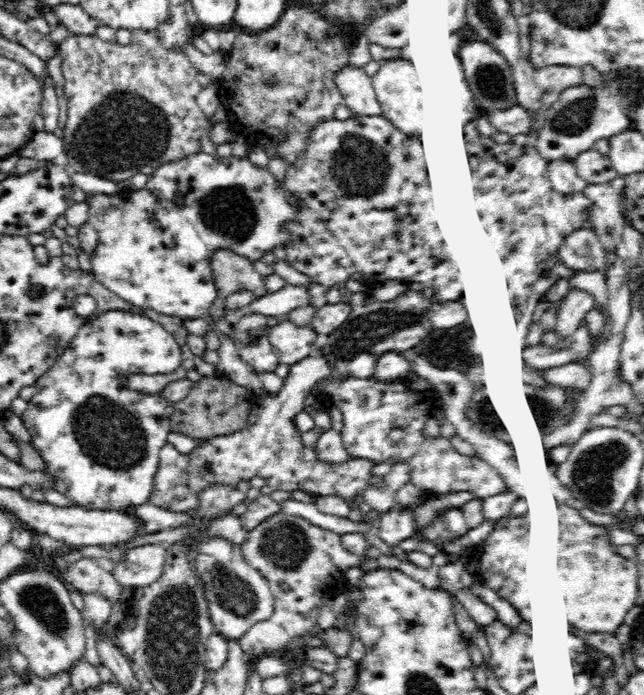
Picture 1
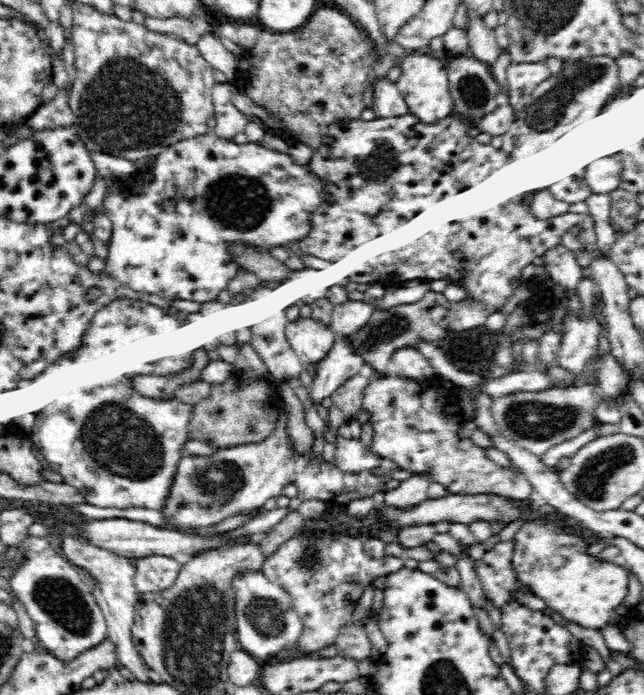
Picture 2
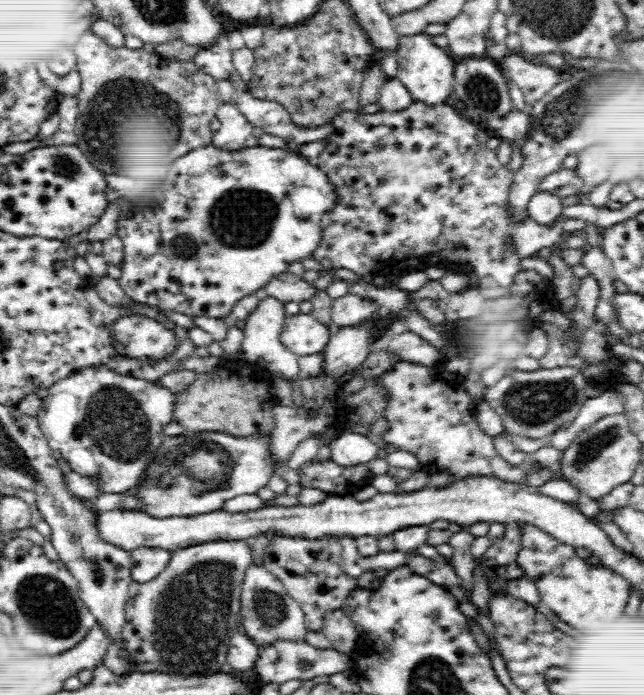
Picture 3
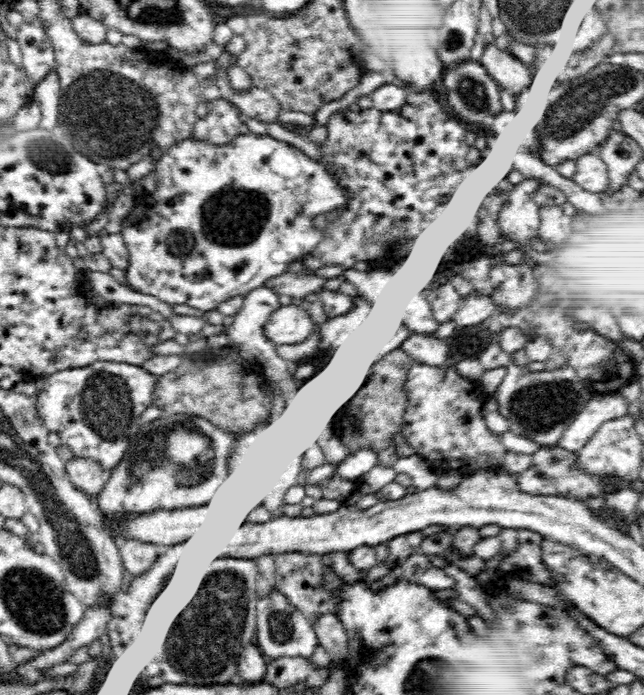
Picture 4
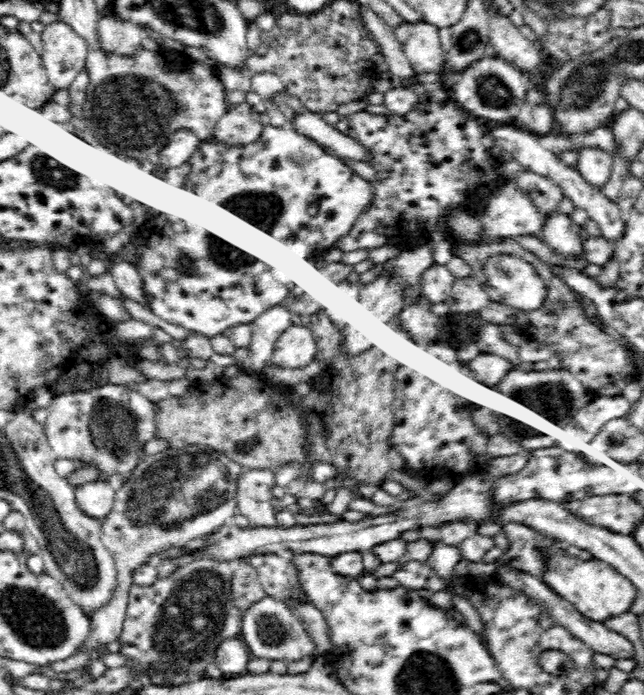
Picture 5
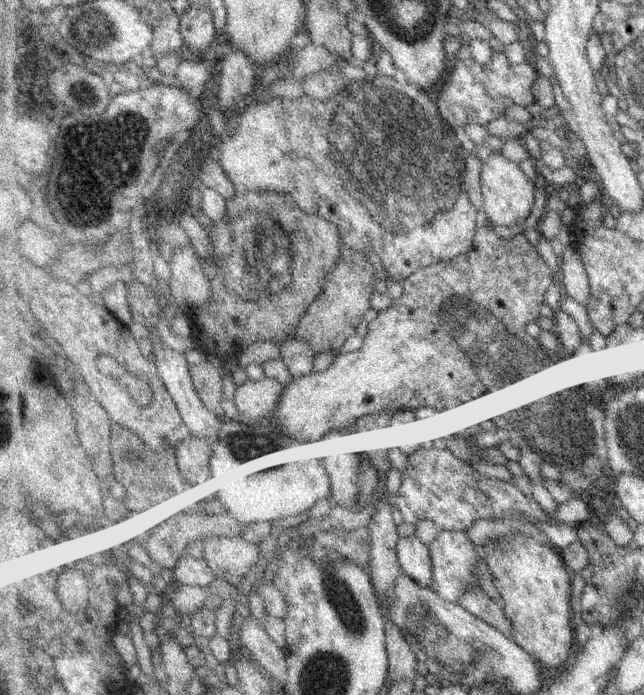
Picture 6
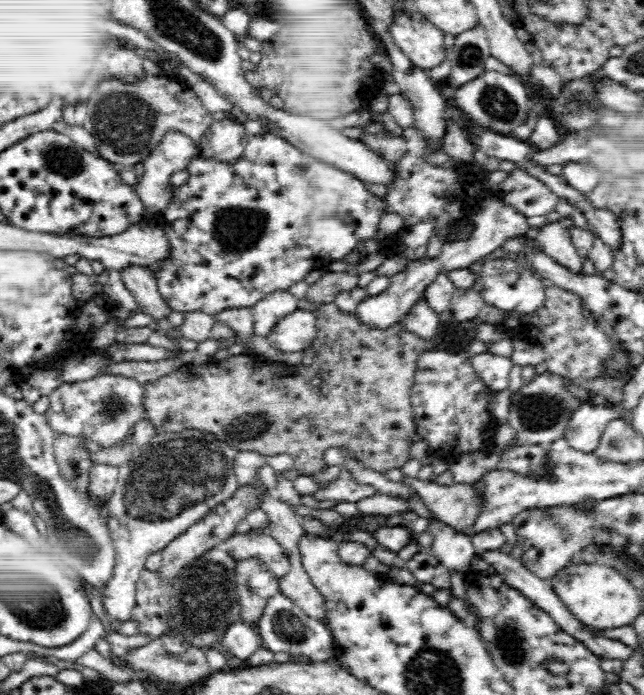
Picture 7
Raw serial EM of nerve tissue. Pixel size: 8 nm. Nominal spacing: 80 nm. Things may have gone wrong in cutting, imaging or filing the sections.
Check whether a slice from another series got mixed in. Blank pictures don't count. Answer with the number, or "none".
6

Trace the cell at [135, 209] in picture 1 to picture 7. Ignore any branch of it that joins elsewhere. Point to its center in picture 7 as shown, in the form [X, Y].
[238, 231]

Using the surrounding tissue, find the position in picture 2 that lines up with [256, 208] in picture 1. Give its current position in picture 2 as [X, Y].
[267, 195]

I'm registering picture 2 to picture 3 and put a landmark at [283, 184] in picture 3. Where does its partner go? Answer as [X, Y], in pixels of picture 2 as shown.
[279, 178]

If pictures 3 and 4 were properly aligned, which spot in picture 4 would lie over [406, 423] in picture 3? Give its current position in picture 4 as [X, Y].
[412, 429]

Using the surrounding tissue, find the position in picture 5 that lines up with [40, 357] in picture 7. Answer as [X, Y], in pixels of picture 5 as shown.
[39, 367]

